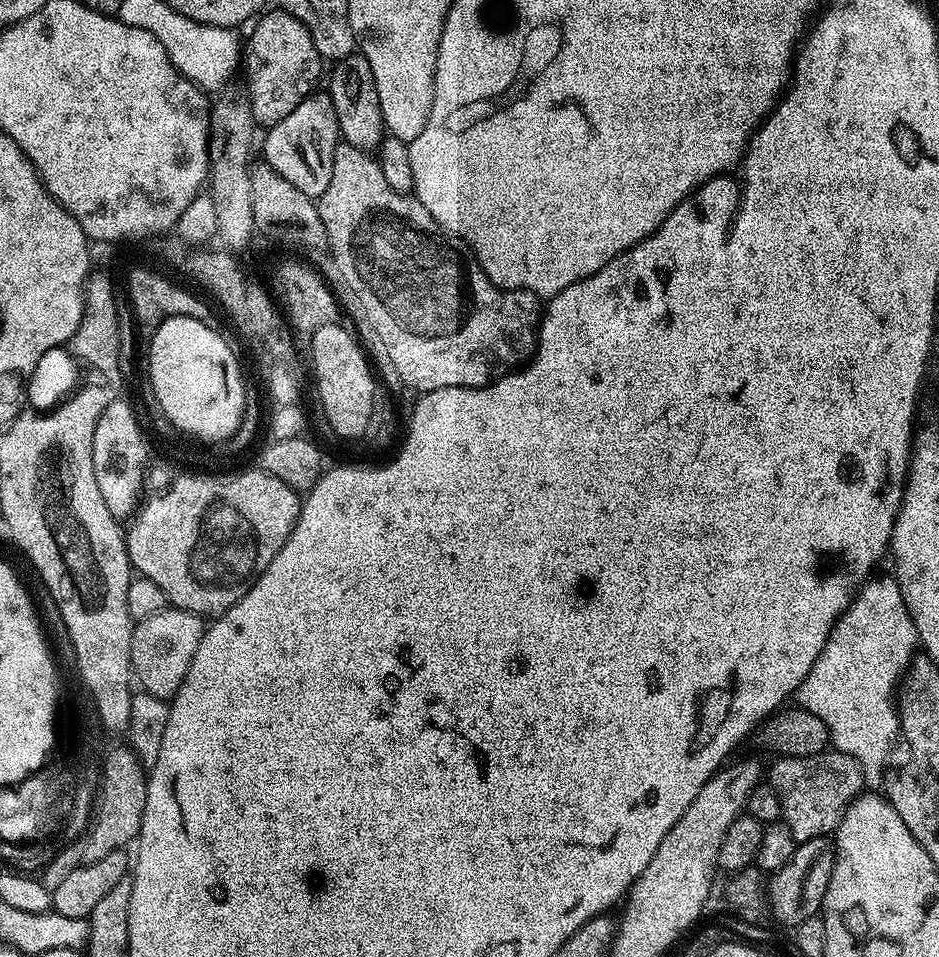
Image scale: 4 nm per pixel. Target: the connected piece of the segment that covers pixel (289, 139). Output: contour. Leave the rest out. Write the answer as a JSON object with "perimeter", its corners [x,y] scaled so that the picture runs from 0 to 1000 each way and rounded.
{"perimeter":[[[333,95],[332,99],[317,107],[317,111],[313,111],[313,115],[309,115],[300,127],[289,131],[284,138],[280,170],[300,182],[300,186],[305,186],[309,194],[322,199],[322,203],[340,207],[347,194],[351,194],[356,157],[362,142],[362,132],[358,129],[356,111],[348,95]]]}

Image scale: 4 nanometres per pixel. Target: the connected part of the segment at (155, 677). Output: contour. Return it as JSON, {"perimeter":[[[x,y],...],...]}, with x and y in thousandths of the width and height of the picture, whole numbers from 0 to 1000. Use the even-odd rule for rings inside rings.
{"perimeter":[[[182,633],[148,649],[141,657],[141,700],[148,718],[168,729],[182,732],[190,717],[194,717],[194,708],[198,708],[198,700],[202,700],[202,692],[207,692],[207,679],[211,679],[211,671],[218,655],[218,649],[206,639],[195,639],[192,635]]]}

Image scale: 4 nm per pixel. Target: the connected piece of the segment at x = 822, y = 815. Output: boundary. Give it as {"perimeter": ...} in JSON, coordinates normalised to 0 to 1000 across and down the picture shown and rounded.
{"perimeter":[[[879,784],[869,790],[832,790],[825,796],[827,798],[822,803],[820,818],[827,830],[833,860],[841,867],[841,871],[848,877],[849,882],[856,882],[859,878],[866,878],[872,874],[881,875],[883,871],[889,870],[900,845],[922,823],[920,810],[914,796],[909,796],[909,792],[889,784]]]}

